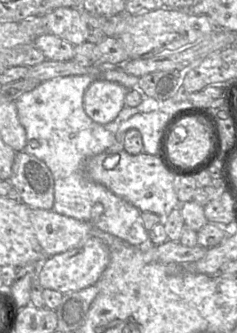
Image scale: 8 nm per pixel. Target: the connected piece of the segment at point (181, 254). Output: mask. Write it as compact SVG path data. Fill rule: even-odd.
M167 240L166 242L153 245L149 244L146 246L137 246L137 247L144 247L144 260L146 262L159 262L159 263L191 263L201 259L207 252L208 248L200 246L199 244L194 247L188 247L182 245L179 241L171 241Z

